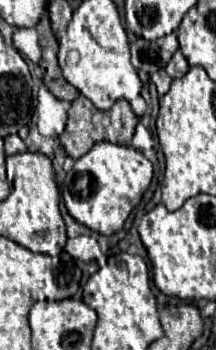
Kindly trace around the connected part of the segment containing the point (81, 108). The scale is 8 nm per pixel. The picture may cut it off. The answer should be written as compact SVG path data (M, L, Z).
M81 95L71 103L67 125L65 125L65 131L61 133L59 141L71 159L79 159L93 147L93 143L103 140L119 145L129 145L137 123L139 123L139 119L131 111L131 105L127 101L123 101L123 99L117 101L111 111L99 111L87 97Z

